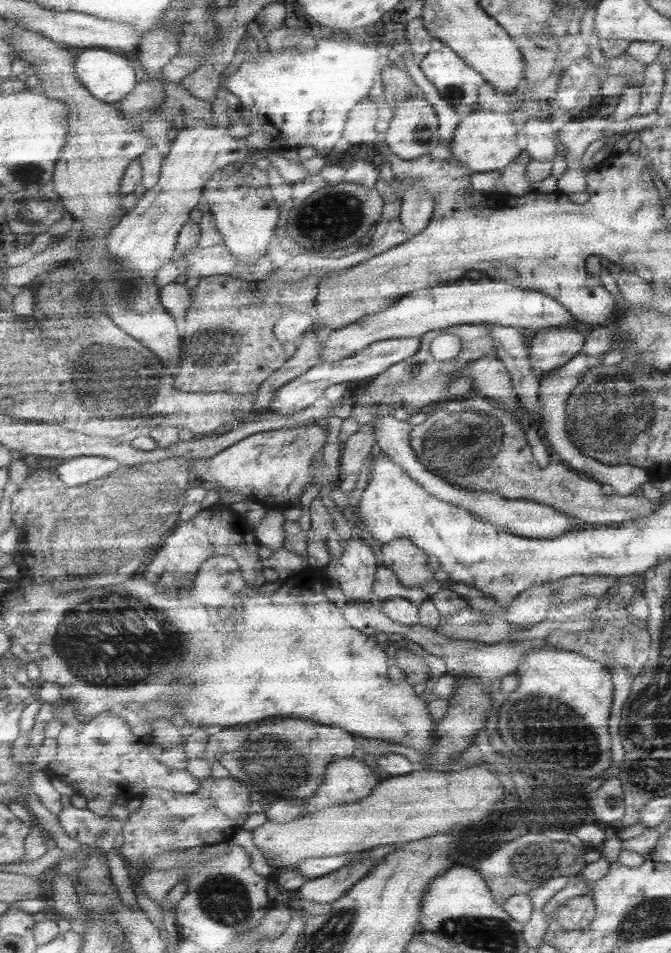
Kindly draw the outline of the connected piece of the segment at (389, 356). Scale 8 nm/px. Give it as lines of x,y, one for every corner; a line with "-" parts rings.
395,338
395,340
383,340
379,344
371,344
369,348
365,348
363,352
359,352
357,356
351,356
347,360
339,360
339,362
321,362
319,366
311,368
309,372
305,372
303,376
299,376
297,380
293,380
291,384
285,384
273,404
271,404
271,412
273,414
281,414
281,416
295,416
301,410
313,406
317,400
321,400
327,392
327,388
335,386
335,384
345,384
345,382
357,382
357,380
375,380
379,378
383,372
387,372
391,366
413,358
423,346
421,338

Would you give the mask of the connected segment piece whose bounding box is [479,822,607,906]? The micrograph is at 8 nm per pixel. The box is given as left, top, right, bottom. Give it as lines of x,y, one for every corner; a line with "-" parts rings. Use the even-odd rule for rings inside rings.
597,822
583,826
577,832
577,838
585,844
585,848
575,848
569,842
553,842
545,834
525,834
523,838
515,838
513,842
507,842
495,852
491,852
491,856
481,862
479,870
489,882
489,888
493,890
497,904
505,906
505,902
511,896
531,894
533,890
537,890
553,878
577,878
589,866
589,862
585,860
585,852
601,848
603,842
607,842
605,830
601,830

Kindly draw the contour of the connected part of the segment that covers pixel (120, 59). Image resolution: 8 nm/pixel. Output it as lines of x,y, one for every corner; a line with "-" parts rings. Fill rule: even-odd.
85,48
77,56
77,76
93,96
107,104
121,104
139,84
131,60
103,48

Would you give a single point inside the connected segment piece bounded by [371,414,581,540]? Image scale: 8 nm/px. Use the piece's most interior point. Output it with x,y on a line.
533,520

